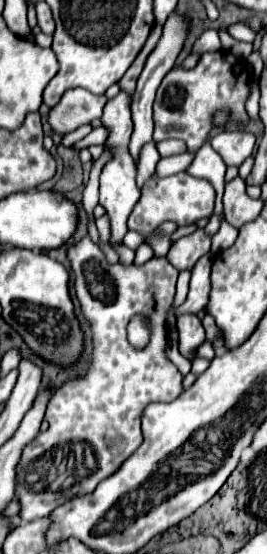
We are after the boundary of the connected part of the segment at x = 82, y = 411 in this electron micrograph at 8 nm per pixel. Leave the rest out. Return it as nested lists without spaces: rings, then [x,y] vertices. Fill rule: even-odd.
[[[88,237],[68,247],[66,257],[72,267],[74,291],[80,301],[82,315],[92,331],[92,355],[90,355],[90,363],[84,375],[68,379],[66,383],[60,385],[60,389],[56,389],[46,409],[48,429],[44,433],[38,433],[38,437],[30,445],[26,445],[22,459],[16,467],[18,471],[16,495],[22,505],[20,517],[24,521],[46,517],[52,509],[62,505],[66,499],[92,493],[102,479],[110,477],[118,469],[118,465],[122,465],[122,461],[126,461],[130,453],[134,453],[134,449],[140,447],[142,443],[140,413],[144,411],[144,407],[156,401],[174,401],[184,391],[182,389],[184,375],[176,369],[176,365],[172,365],[164,357],[164,347],[166,347],[166,337],[168,337],[164,317],[174,299],[176,277],[178,277],[178,271],[170,265],[170,261],[166,257],[152,257],[148,263],[140,267],[138,265],[124,267],[120,263],[108,265],[104,259],[104,253]],[[136,313],[146,315],[152,327],[152,339],[148,347],[140,351],[134,349],[126,337],[128,321]]]

